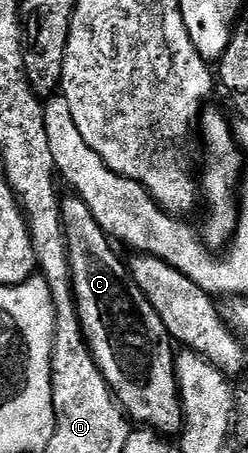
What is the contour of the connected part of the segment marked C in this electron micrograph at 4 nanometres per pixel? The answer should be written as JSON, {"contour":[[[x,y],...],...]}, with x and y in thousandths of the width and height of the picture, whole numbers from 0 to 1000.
{"contour":[[[306,430],[258,433],[238,464],[254,477],[254,517],[270,530],[286,631],[302,636],[319,711],[407,828],[532,932],[560,929],[544,934],[621,947],[645,960],[718,958],[738,943],[738,892],[722,887],[722,839],[706,834],[710,781],[690,779],[698,755],[661,737],[633,687],[617,687],[601,660],[544,631],[504,576],[464,561],[452,525],[379,483],[375,468],[359,466],[343,446]]]}

